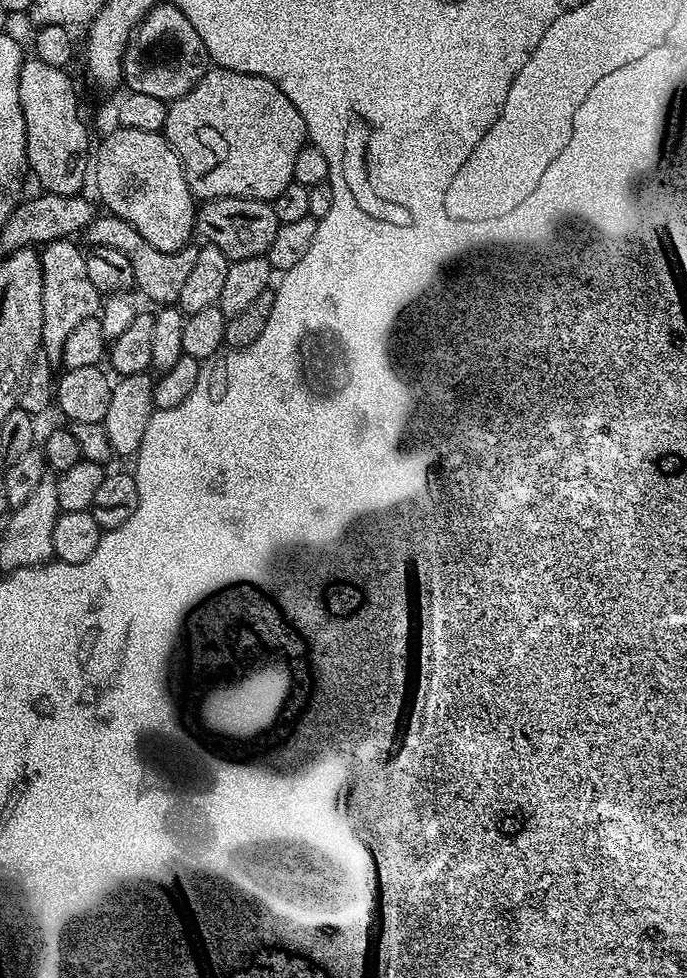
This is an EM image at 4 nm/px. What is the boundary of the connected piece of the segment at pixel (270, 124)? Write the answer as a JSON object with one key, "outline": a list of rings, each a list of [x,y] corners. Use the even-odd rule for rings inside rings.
{"outline":[[[219,66],[205,71],[203,78],[185,96],[168,104],[162,135],[179,156],[188,189],[200,202],[221,200],[223,196],[275,201],[275,196],[282,195],[288,184],[293,183],[294,158],[298,158],[300,151],[306,147],[302,114],[298,114],[290,98],[286,98],[277,84],[265,76],[251,76]]]}

